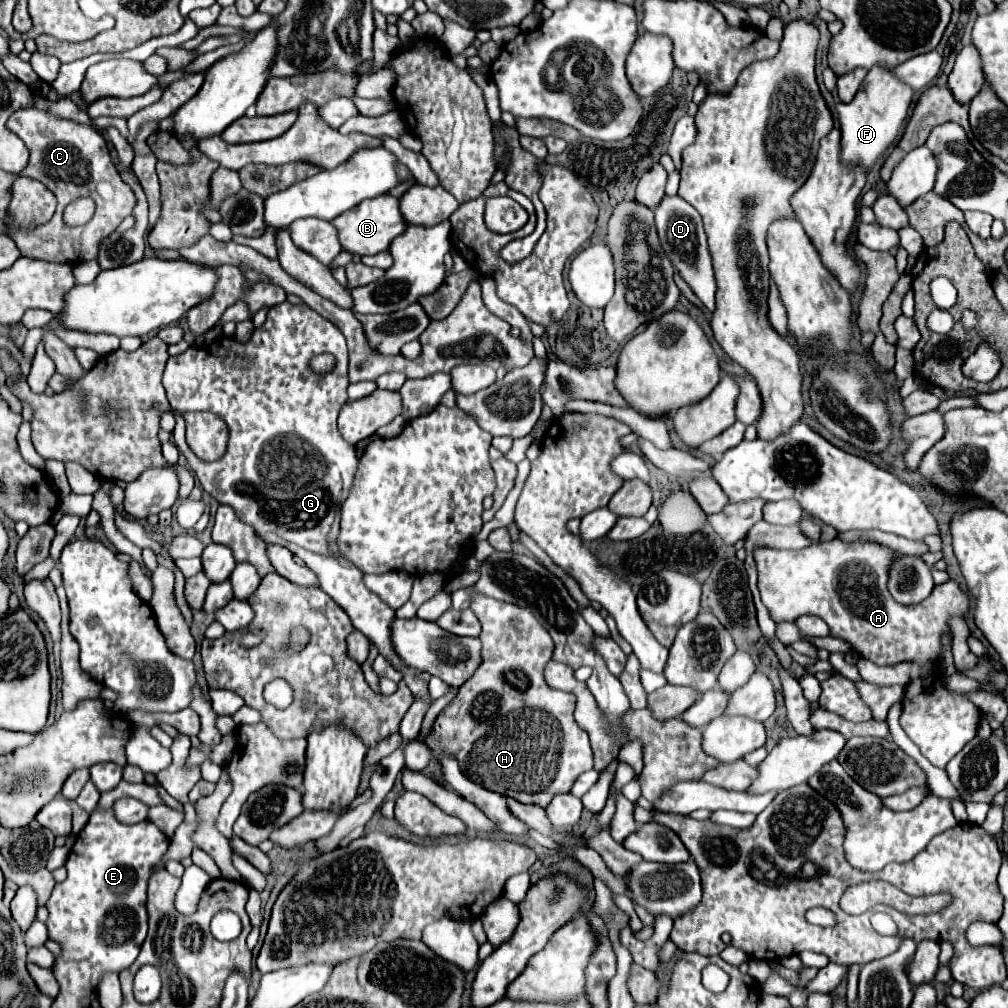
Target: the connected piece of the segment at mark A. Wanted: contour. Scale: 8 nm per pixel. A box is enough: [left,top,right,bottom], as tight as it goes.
[754,538,970,670]

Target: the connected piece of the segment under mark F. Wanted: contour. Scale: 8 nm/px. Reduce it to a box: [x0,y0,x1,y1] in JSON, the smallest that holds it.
[836,64,914,170]

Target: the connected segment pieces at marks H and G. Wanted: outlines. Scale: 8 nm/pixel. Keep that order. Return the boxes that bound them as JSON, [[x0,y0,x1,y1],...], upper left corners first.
[[424,596,592,808],[162,300,430,700]]

